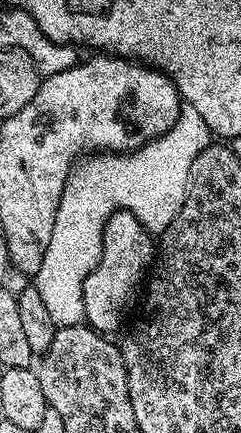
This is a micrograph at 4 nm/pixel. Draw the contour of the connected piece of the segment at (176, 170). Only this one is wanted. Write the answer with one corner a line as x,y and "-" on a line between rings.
183,105
180,106
174,125
164,135
151,139
145,146
126,153
91,153
72,166
65,181
65,189
61,193
61,201
57,205
57,221
53,221
53,234
49,237
45,258
41,261
41,269
37,269
33,277
33,285
37,293
41,293
41,302
48,307
56,325
72,327
74,323
84,322
83,282
101,257
103,230
111,214
114,211
128,211
133,213
133,217
137,217
137,221
141,221
146,231
162,233
171,224
173,217
181,213
181,205
187,192
189,165
193,165
193,157
197,157
197,153
201,153
201,149
208,145
209,132
205,121
201,121
201,113

